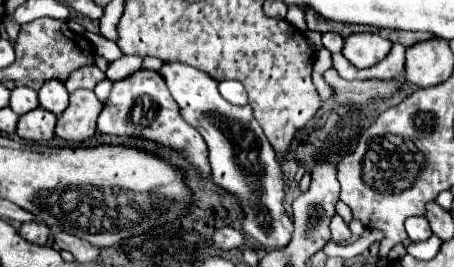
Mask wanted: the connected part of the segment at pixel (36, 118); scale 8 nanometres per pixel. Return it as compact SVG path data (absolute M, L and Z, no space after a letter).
M37 107L35 111L29 111L19 117L17 123L17 135L31 141L47 141L53 137L57 117L51 111L45 111Z

